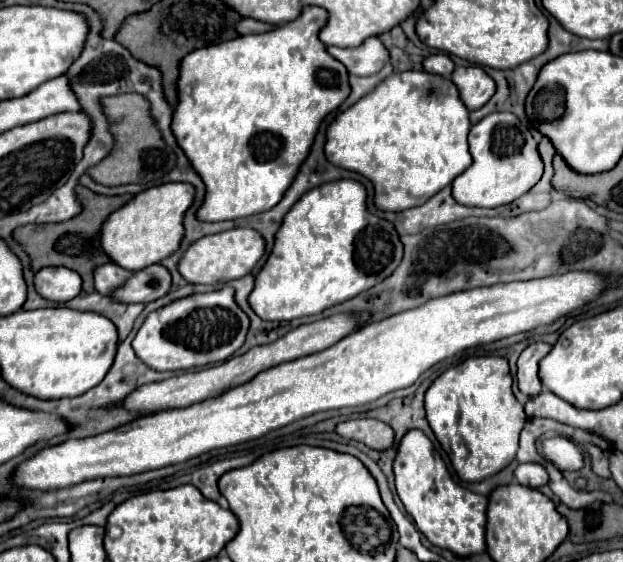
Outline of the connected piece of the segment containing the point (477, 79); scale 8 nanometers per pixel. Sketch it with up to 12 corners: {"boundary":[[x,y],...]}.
{"boundary":[[458,66],[452,82],[470,112],[496,90],[480,66]]}

